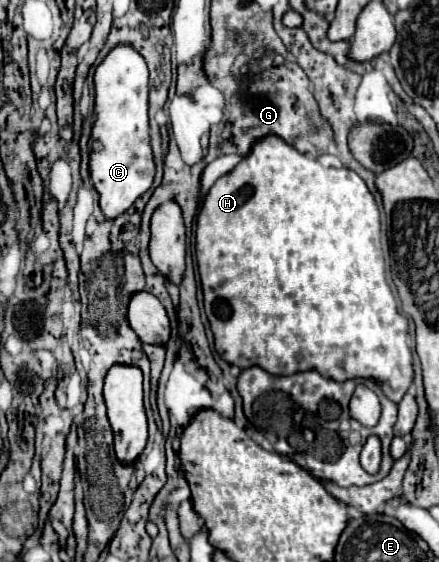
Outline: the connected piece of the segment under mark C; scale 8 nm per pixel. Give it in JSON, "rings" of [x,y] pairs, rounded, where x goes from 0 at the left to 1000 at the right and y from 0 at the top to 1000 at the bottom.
{"rings":[[[267,78],[216,125],[216,199],[221,199],[221,217],[212,224],[207,249],[203,249],[207,324],[212,324],[216,338],[230,349],[226,367],[235,374],[239,388],[271,384],[321,345],[330,345],[349,331],[353,285],[349,285],[349,267],[344,267],[344,253],[339,253],[335,192],[339,192],[339,121],[335,121],[335,110],[317,96],[317,89],[308,89],[298,78]]]}

